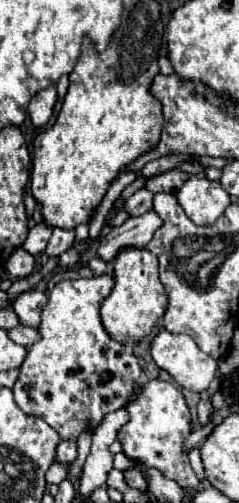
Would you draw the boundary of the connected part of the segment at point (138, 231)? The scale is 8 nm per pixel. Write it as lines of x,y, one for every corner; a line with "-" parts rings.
154,210
128,218
120,228
112,228
108,232
108,236
104,236
100,240
98,256
104,262
112,262
114,256
122,248
128,248
128,246
144,248
148,244
148,240
152,240
152,236
154,236
156,228
160,228
160,224
164,224
164,220
160,220
160,216
156,216

